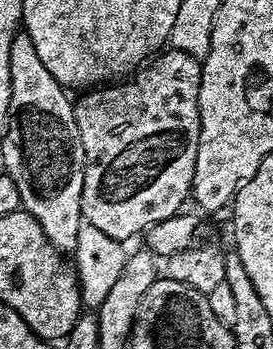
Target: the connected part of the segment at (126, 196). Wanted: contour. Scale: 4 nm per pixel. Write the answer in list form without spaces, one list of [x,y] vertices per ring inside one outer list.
[[[170,48],[157,53],[145,66],[137,69],[129,78],[121,82],[111,83],[109,86],[98,86],[93,90],[81,93],[79,100],[73,101],[76,126],[80,130],[80,142],[84,146],[86,155],[86,169],[84,170],[84,190],[82,191],[82,218],[83,221],[98,229],[104,230],[108,238],[130,242],[133,236],[141,237],[146,229],[153,224],[164,222],[164,218],[172,218],[183,211],[185,200],[189,201],[194,186],[194,171],[196,170],[196,150],[200,142],[200,82],[202,81],[202,66],[199,57],[192,54],[184,54],[180,50]]]

